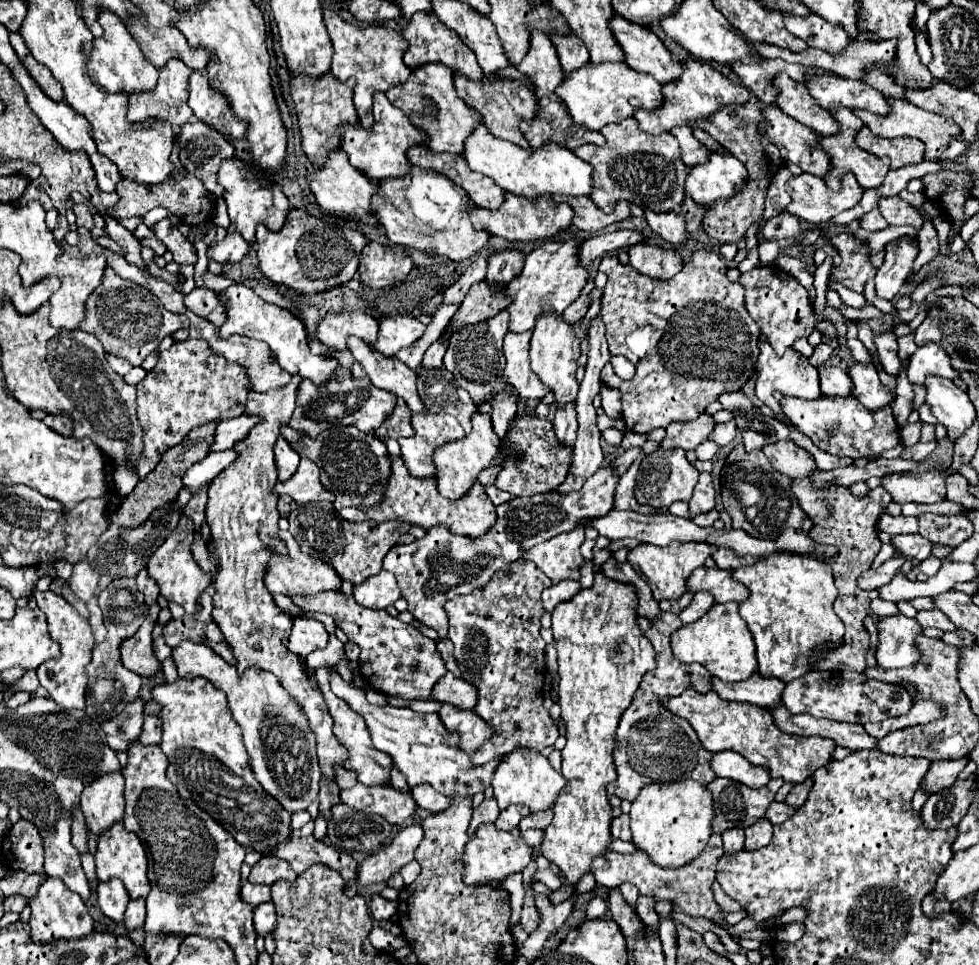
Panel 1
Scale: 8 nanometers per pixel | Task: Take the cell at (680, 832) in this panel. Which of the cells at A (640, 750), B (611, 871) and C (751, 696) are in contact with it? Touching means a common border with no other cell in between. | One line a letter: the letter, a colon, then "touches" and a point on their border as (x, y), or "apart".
A: touches (669, 782)
B: touches (675, 867)
C: apart

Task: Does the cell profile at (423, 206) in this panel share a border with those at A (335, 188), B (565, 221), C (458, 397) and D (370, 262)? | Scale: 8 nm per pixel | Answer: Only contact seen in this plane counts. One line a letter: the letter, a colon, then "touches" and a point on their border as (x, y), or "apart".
A: touches (373, 196)
B: touches (473, 225)
C: apart
D: touches (401, 246)

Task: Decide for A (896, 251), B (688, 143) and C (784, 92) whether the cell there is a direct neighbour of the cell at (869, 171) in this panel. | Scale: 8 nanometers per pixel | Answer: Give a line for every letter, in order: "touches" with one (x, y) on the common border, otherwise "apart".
A: apart
B: apart
C: touches (839, 126)

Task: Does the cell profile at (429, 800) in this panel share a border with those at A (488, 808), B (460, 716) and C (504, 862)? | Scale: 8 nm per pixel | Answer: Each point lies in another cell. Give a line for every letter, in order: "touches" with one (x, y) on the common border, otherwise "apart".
A: apart
B: apart
C: apart

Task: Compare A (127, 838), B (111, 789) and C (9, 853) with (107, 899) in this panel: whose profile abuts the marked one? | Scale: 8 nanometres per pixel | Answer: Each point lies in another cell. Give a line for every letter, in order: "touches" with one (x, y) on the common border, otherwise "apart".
A: touches (121, 882)
B: apart
C: apart

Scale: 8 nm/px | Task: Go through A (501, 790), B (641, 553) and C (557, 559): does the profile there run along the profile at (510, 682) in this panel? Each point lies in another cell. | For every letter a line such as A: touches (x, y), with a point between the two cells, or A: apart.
A: touches (523, 748)
B: apart
C: touches (539, 568)

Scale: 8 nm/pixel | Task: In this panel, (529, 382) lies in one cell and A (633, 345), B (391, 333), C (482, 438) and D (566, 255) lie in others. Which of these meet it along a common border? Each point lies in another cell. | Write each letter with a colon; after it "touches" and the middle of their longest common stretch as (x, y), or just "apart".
A: apart
B: apart
C: apart
D: touches (520, 332)

